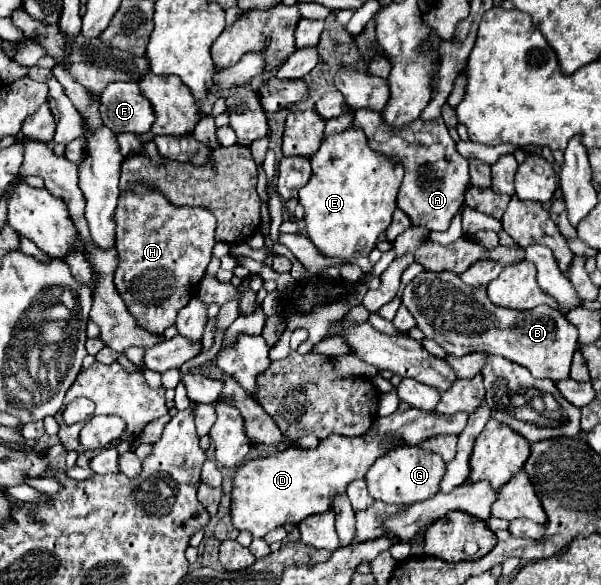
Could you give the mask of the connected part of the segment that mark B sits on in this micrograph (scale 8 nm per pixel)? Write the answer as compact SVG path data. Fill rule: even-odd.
M420 272L406 284L400 298L424 336L438 342L452 356L490 352L526 366L534 378L568 378L572 354L578 348L578 330L566 316L550 306L538 306L524 312L498 308L490 302L486 288L474 290L452 272ZM484 324L488 328L482 328Z

